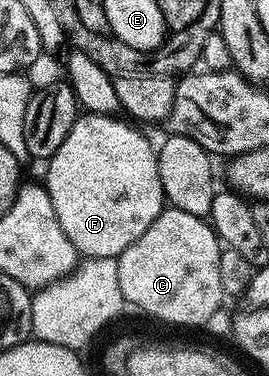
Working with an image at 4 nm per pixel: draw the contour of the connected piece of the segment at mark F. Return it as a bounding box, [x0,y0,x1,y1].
[45,115,165,258]

